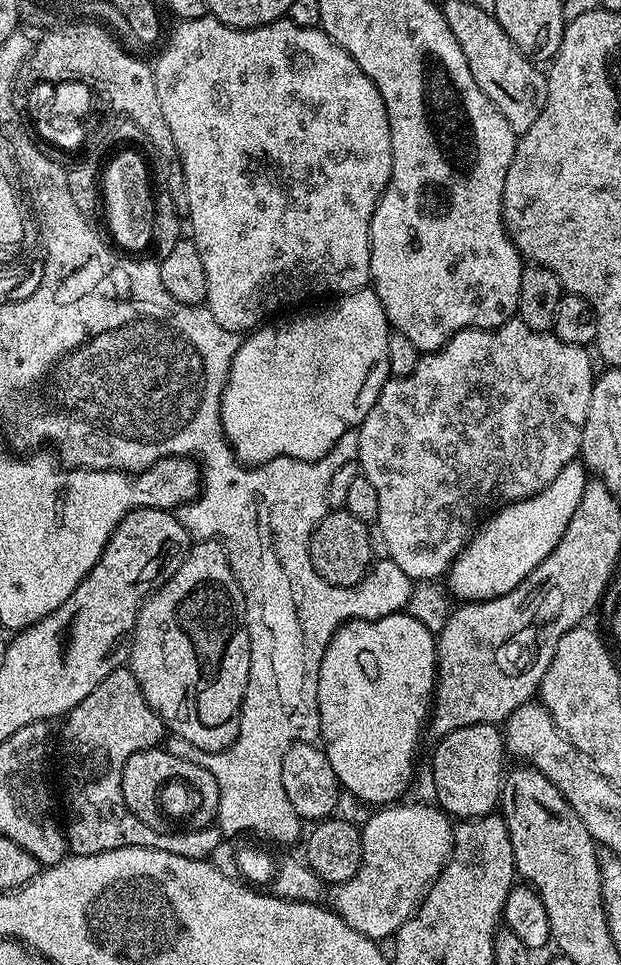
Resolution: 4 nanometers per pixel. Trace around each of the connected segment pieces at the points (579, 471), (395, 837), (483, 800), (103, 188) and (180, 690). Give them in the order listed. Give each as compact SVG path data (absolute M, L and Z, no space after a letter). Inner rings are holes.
M575 459L538 494L503 505L497 511L500 513L485 528L483 525L456 556L446 573L447 591L457 601L479 602L493 600L518 587L558 546L562 534L566 534L566 526L582 500L589 479L588 469Z
M393 802L387 806L381 807L372 817L369 818L365 824L360 828L360 837L362 838L362 862L358 874L354 874L354 878L350 878L344 884L335 885L334 891L330 901L331 907L334 909L337 916L340 916L348 925L354 930L358 930L362 934L366 934L371 940L377 942L384 942L384 939L395 937L397 930L403 927L413 912L420 907L420 901L424 899L425 892L428 891L429 886L440 877L440 872L444 865L448 862L448 857L452 854L452 845L454 843L454 824L451 819L439 807L433 806L431 808L428 804L404 804L405 802Z
M471 724L470 726L462 726L461 728L453 728L451 732L448 732L445 736L439 737L436 749L432 752L432 784L436 787L436 796L439 807L443 809L449 817L452 818L475 818L478 816L489 815L493 811L492 808L497 807L498 801L502 796L502 785L506 779L506 767L504 768L504 760L506 761L506 749L504 747L504 738L501 729L494 724Z
M132 148L115 151L103 165L100 179L100 200L106 212L112 241L121 251L140 254L151 247L155 191L150 182L148 166L143 156ZM126 149L126 150L124 150Z
M201 540L189 547L187 556L178 566L178 570L169 580L155 589L140 606L140 612L136 615L136 626L130 633L130 645L127 667L132 669L134 678L146 698L146 702L160 716L165 729L173 737L190 742L200 752L220 752L223 748L229 748L236 740L240 729L240 711L244 701L246 682L250 674L250 642L248 641L248 625L244 623L244 595L240 592L238 582L232 573L232 567L228 561L228 552L219 540Z

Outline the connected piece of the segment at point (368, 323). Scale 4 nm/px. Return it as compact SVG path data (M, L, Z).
M371 287L341 295L337 300L340 300L337 304L332 304L329 308L320 308L317 312L308 312L305 316L292 316L289 320L278 321L276 325L272 325L272 322L265 323L241 339L238 350L234 354L234 362L230 366L228 384L220 399L220 423L224 425L224 434L233 449L244 448L242 460L245 465L264 464L267 460L273 460L279 456L289 456L299 460L320 460L327 452L331 452L338 438L342 438L342 434L359 429L360 421L366 418L366 414L370 414L374 402L378 402L378 394L390 378L388 370L390 325L386 318L386 310L382 310L382 302Z

